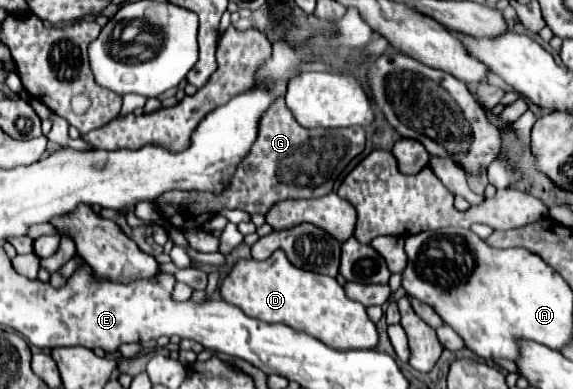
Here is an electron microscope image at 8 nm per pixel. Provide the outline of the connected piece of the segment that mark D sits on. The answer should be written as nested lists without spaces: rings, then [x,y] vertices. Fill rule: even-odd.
[[[281,250],[271,254],[265,262],[253,258],[237,260],[221,282],[219,292],[225,302],[239,306],[247,316],[271,324],[287,324],[297,332],[325,342],[329,348],[359,350],[377,346],[377,328],[369,320],[365,306],[349,300],[335,278],[293,266]]]

